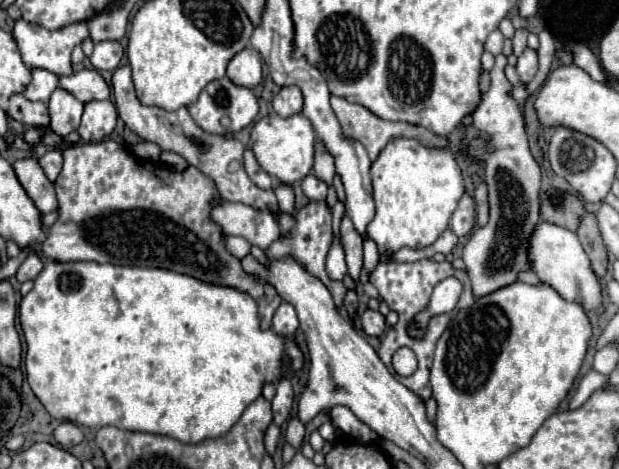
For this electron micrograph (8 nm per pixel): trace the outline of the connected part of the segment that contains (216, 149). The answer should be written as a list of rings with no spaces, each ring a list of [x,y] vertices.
[[[129,65],[117,67],[113,71],[111,83],[113,83],[113,97],[115,97],[119,117],[125,121],[125,125],[131,131],[135,131],[145,141],[157,143],[163,151],[175,151],[175,153],[183,155],[189,161],[189,165],[199,167],[205,175],[209,175],[215,181],[223,201],[243,203],[243,205],[249,205],[249,207],[255,207],[255,209],[261,209],[261,211],[277,213],[277,223],[281,227],[281,235],[283,237],[291,235],[291,229],[295,225],[295,215],[281,213],[275,193],[255,187],[255,183],[247,177],[245,167],[243,167],[245,147],[241,145],[241,141],[237,141],[235,137],[211,135],[211,133],[205,133],[201,127],[195,127],[195,121],[191,119],[187,107],[181,107],[177,111],[165,111],[165,109],[159,109],[159,107],[141,105],[137,95],[135,95],[135,89],[133,89],[133,79],[131,79],[131,67]]]

